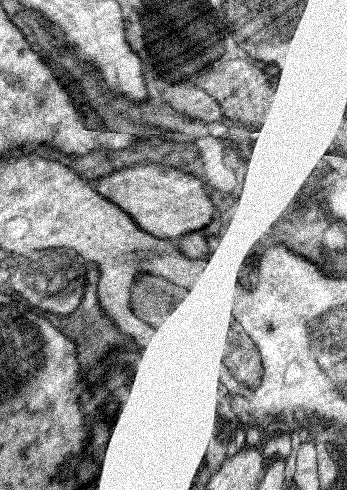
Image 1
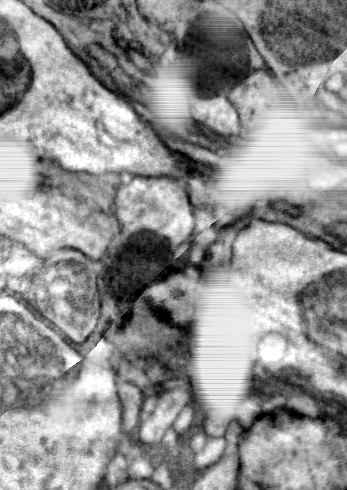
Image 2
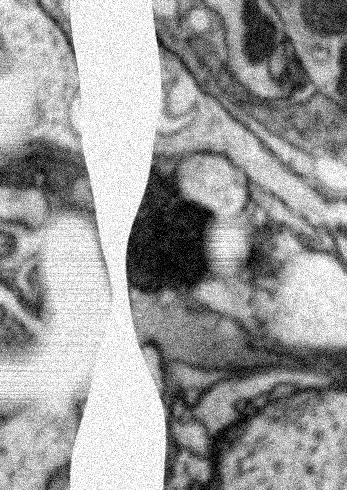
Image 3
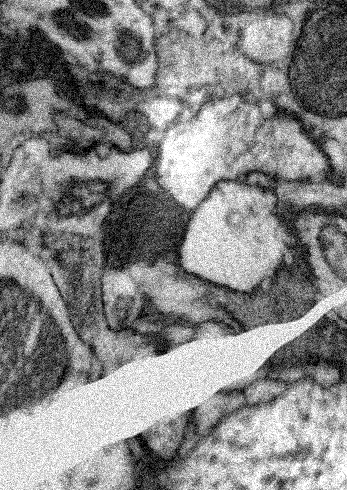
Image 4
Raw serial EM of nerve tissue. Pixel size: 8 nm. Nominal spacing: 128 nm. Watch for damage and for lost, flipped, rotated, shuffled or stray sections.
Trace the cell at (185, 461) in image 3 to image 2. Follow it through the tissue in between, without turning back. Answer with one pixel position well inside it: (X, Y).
(215, 449)

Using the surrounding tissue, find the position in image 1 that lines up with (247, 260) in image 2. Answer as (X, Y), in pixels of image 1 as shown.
(278, 291)

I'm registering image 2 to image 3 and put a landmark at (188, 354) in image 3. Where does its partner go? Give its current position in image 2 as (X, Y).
(182, 344)

